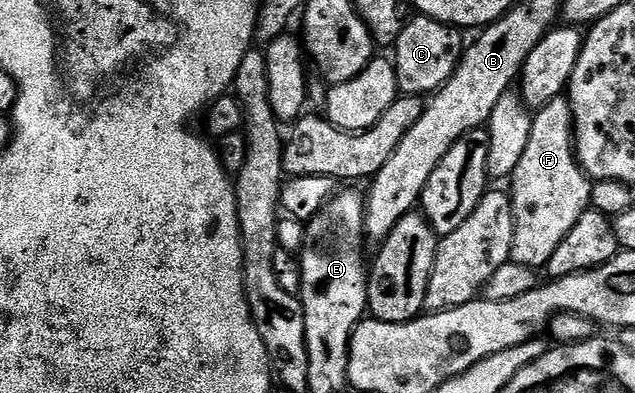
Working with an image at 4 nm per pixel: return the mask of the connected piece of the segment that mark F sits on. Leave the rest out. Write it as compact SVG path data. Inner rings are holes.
M565 96L557 97L534 113L532 135L528 139L528 147L524 147L524 156L516 167L514 176L509 178L508 192L512 211L514 212L514 238L510 260L526 267L541 270L552 259L556 247L572 227L576 227L576 219L584 215L590 205L591 178L586 176L578 163L574 144L574 116L570 110L570 102Z

